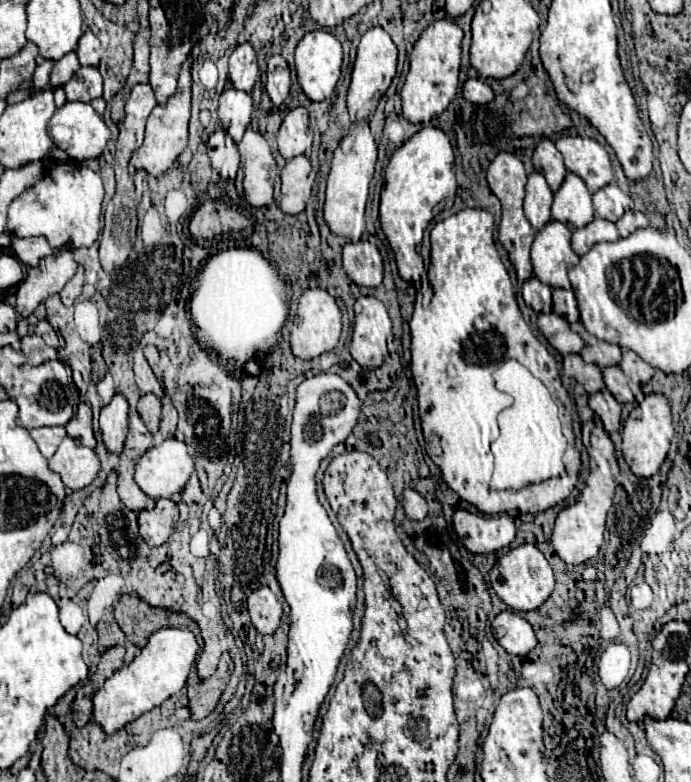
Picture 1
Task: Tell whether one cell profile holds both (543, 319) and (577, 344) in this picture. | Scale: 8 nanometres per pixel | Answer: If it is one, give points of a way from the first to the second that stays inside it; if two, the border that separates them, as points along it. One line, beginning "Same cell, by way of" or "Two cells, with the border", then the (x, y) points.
Same cell, by way of (555, 327)

